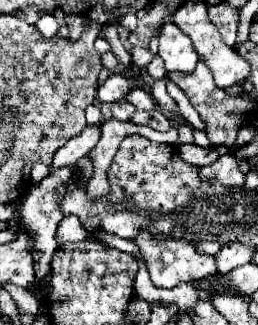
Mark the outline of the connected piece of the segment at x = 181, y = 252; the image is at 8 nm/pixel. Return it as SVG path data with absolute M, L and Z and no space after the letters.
M140 231L140 235L136 237L136 245L140 247L140 253L142 253L144 261L146 261L146 267L150 269L152 283L156 287L172 289L182 281L194 283L194 281L200 281L200 279L210 277L210 275L216 273L214 257L200 255L196 251L196 247L190 245L188 241L184 241L184 239L174 239L174 237L164 237L164 235L152 237L148 231Z

